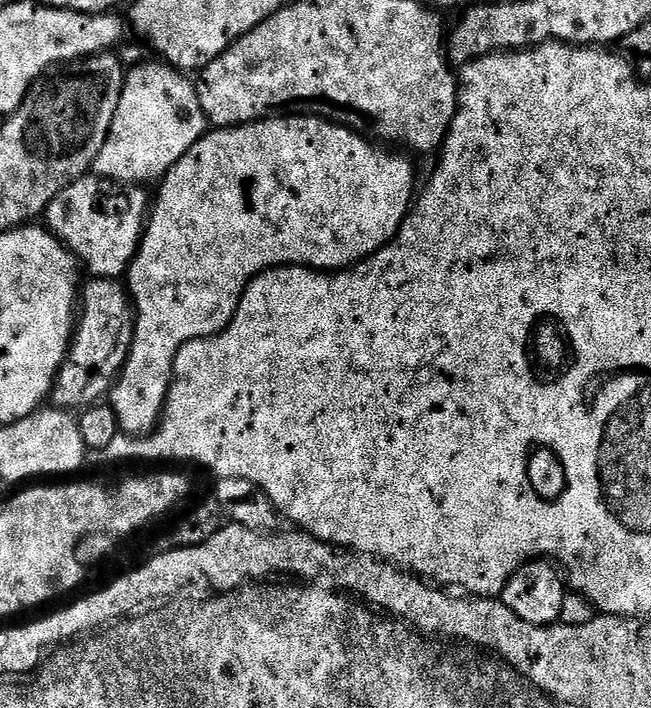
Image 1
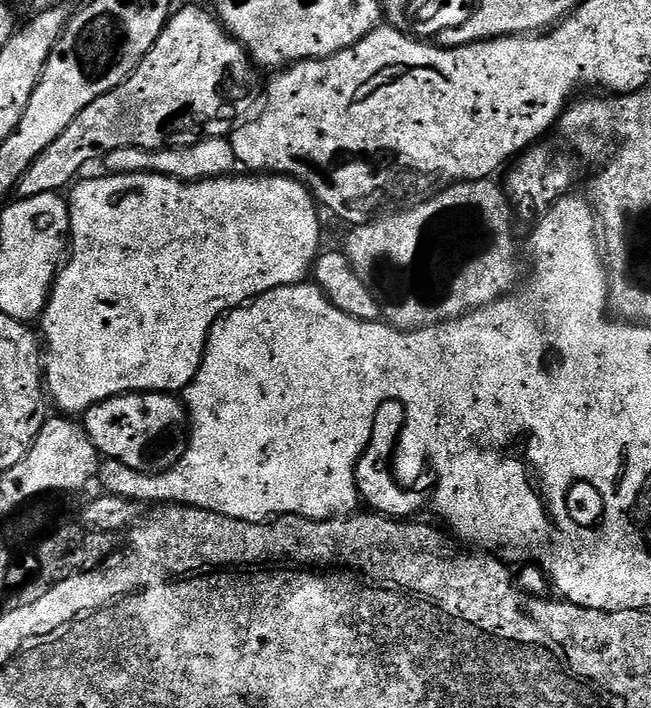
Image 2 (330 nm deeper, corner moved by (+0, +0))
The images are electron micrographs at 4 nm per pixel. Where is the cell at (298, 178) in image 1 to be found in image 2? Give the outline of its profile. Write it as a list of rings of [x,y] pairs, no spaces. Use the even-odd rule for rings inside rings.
[[[118,172],[103,175],[96,176],[93,180],[81,179],[71,189],[73,192],[68,205],[72,223],[70,255],[61,267],[56,283],[52,285],[52,293],[48,296],[48,305],[44,307],[42,317],[45,332],[43,335],[46,337],[46,392],[54,401],[55,407],[57,404],[60,407],[57,409],[64,414],[83,414],[96,404],[115,396],[123,396],[126,392],[183,393],[188,383],[198,374],[208,335],[217,318],[226,315],[232,308],[256,299],[263,292],[307,281],[315,269],[316,257],[322,251],[321,213],[318,205],[309,192],[308,185],[293,180],[290,176],[229,174],[216,176],[213,180],[179,180],[177,176],[163,176],[157,172]]]

